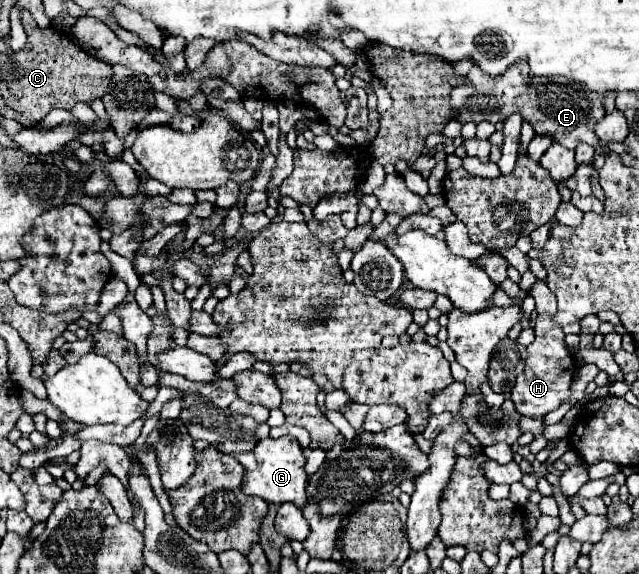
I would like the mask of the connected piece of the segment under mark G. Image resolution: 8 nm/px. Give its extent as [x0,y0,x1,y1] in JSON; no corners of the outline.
[242,437,308,507]

